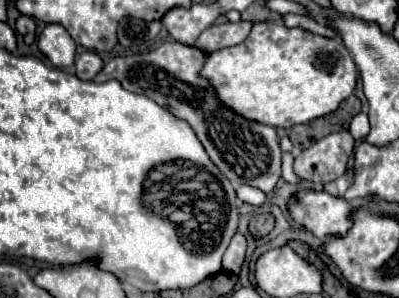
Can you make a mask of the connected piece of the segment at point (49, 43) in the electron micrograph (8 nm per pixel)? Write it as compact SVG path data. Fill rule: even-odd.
M47 25L39 35L37 45L55 67L69 67L75 61L77 45L63 25Z

